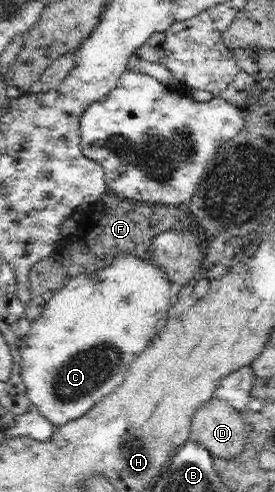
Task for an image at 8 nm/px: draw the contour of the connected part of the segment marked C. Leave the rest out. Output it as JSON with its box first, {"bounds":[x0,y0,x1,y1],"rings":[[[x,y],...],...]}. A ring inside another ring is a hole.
{"bounds":[19,252,178,427],"rings":[[[128,252],[118,253],[112,260],[110,265],[105,268],[99,269],[94,272],[82,272],[78,277],[69,279],[64,286],[53,293],[52,298],[46,303],[44,312],[39,319],[31,322],[31,329],[26,335],[26,338],[21,342],[19,347],[19,354],[21,363],[21,379],[24,381],[26,388],[26,395],[32,406],[38,412],[40,412],[50,423],[53,423],[56,427],[62,426],[72,419],[78,419],[82,415],[86,415],[89,409],[92,409],[102,397],[112,393],[118,388],[122,381],[114,381],[114,377],[118,377],[122,373],[122,378],[126,371],[130,368],[130,365],[146,347],[149,347],[148,343],[151,343],[150,339],[154,338],[160,329],[161,323],[167,319],[167,314],[178,299],[177,291],[170,283],[168,274],[158,266],[158,264],[152,261],[143,260]]]}

